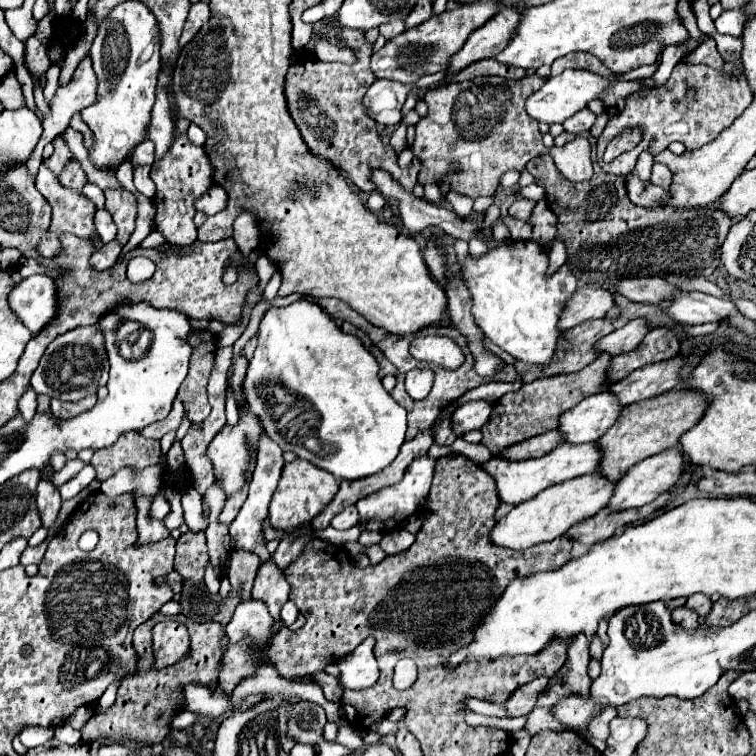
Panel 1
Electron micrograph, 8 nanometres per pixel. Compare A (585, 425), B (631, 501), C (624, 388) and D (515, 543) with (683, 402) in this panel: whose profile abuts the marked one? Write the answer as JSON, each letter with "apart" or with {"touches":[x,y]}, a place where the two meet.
{"A":{"touches":[611,425]},"B":{"touches":[644,459]},"C":{"touches":[650,397]},"D":{"touches":[605,477]}}

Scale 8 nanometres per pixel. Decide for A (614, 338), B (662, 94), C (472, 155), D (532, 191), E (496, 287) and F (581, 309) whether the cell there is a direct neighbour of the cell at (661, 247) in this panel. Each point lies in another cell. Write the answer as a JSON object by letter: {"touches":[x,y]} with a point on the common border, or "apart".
{"A":"apart","B":{"touches":[602,167]},"C":{"touches":[560,171]},"D":{"touches":[541,188]},"E":{"touches":[572,273]},"F":{"touches":[588,282]}}

